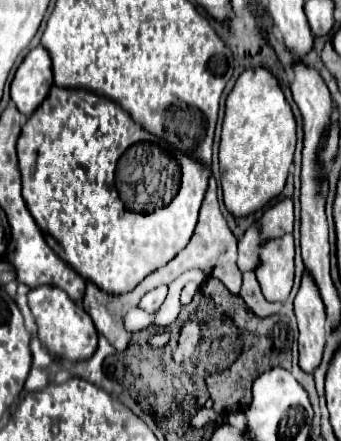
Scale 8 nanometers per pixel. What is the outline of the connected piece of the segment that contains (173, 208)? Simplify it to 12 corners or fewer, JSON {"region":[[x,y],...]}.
{"region":[[51,89],[17,141],[47,245],[113,295],[189,243],[211,175],[129,209],[117,103]]}

